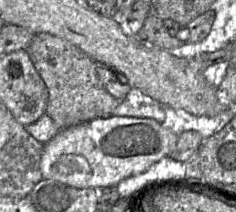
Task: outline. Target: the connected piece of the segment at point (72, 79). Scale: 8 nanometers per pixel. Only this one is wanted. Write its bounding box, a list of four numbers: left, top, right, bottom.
[26,33,120,131]

